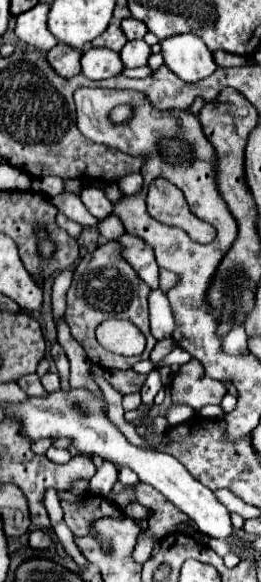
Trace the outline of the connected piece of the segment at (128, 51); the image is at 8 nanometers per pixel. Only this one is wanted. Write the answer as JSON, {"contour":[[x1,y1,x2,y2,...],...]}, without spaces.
{"contour":[[139,39,139,41,127,41,127,45,121,49,121,59,125,67,143,67,147,65,147,59,151,55,151,47]]}

